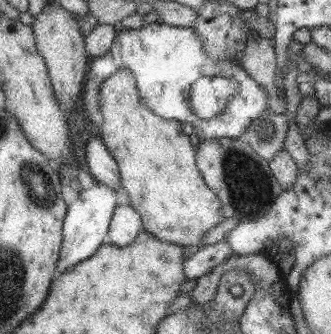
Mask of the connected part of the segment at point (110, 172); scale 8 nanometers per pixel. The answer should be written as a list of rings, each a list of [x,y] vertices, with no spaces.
[[[98,134],[86,141],[85,159],[88,170],[96,182],[112,187],[114,192],[122,188],[116,161],[108,149],[104,148],[104,143]]]

